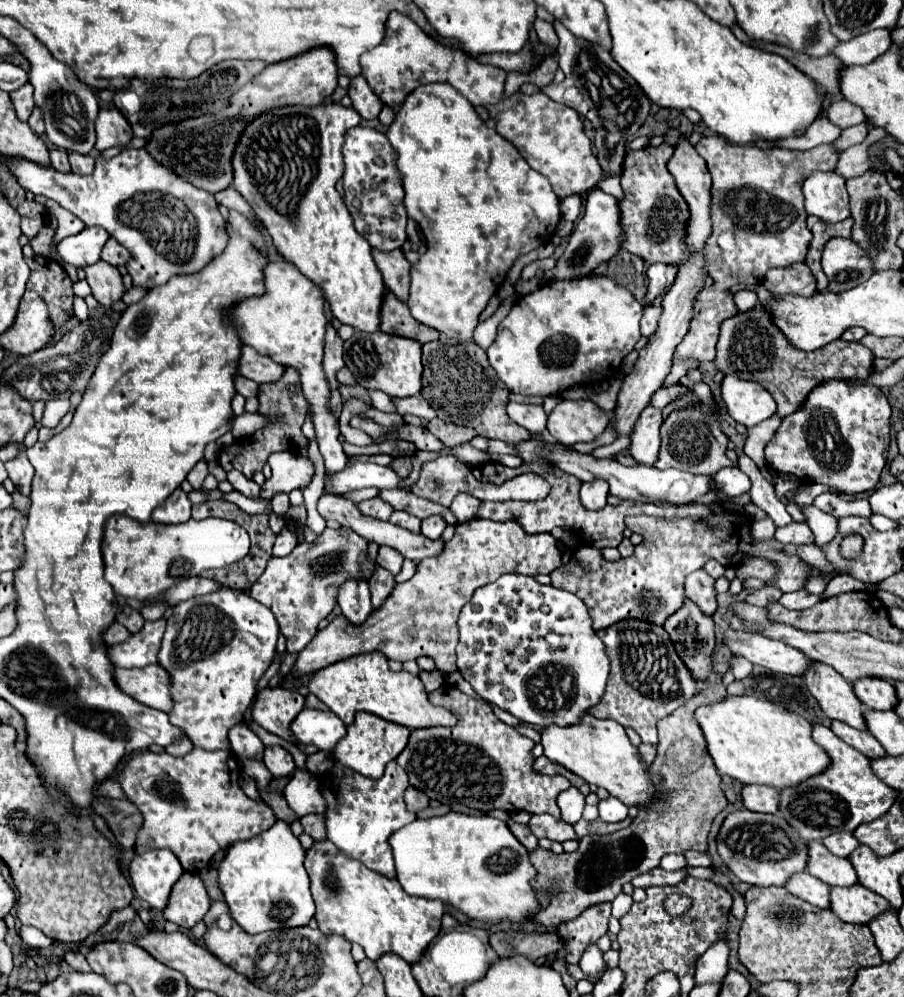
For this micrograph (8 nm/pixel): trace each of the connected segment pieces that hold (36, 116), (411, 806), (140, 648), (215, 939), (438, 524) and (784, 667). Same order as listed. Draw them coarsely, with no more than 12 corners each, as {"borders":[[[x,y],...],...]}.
{"borders":[[[34,109],[28,125],[34,133],[44,133],[44,117],[40,109]],[[408,787],[404,801],[410,813],[428,807],[424,793]],[[166,619],[146,621],[124,645],[110,647],[118,667],[158,663]],[[212,901],[204,917],[208,951],[260,981],[256,957],[266,941],[244,933],[236,923],[222,931],[216,923],[228,913],[224,901]],[[440,515],[422,521],[424,537],[440,537],[446,523]],[[728,629],[722,641],[768,671],[802,675],[812,659],[758,633]]]}

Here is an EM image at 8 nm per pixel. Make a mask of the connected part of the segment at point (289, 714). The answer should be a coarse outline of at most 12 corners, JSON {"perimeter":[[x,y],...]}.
{"perimeter":[[264,687],[252,719],[292,741],[288,725],[304,709],[294,689]]}

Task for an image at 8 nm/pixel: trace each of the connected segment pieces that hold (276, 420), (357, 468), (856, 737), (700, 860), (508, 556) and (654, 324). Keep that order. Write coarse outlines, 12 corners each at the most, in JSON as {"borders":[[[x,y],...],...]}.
{"borders":[[[286,367],[258,389],[272,425],[250,443],[224,447],[218,463],[248,479],[274,451],[308,443],[300,373]],[[376,463],[348,465],[326,493],[362,487],[398,489],[402,479],[392,467]],[[832,721],[830,729],[868,759],[884,755],[870,731]],[[704,851],[684,853],[688,867],[712,865]],[[518,521],[456,525],[360,625],[336,615],[298,673],[382,651],[456,671],[458,613],[504,573],[562,565]],[[662,307],[644,309],[642,335],[650,337],[658,329]]]}

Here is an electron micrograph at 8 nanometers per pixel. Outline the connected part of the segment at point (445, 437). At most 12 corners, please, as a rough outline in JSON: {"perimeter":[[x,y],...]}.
{"perimeter":[[432,419],[426,429],[446,447],[470,441],[470,427]]}

